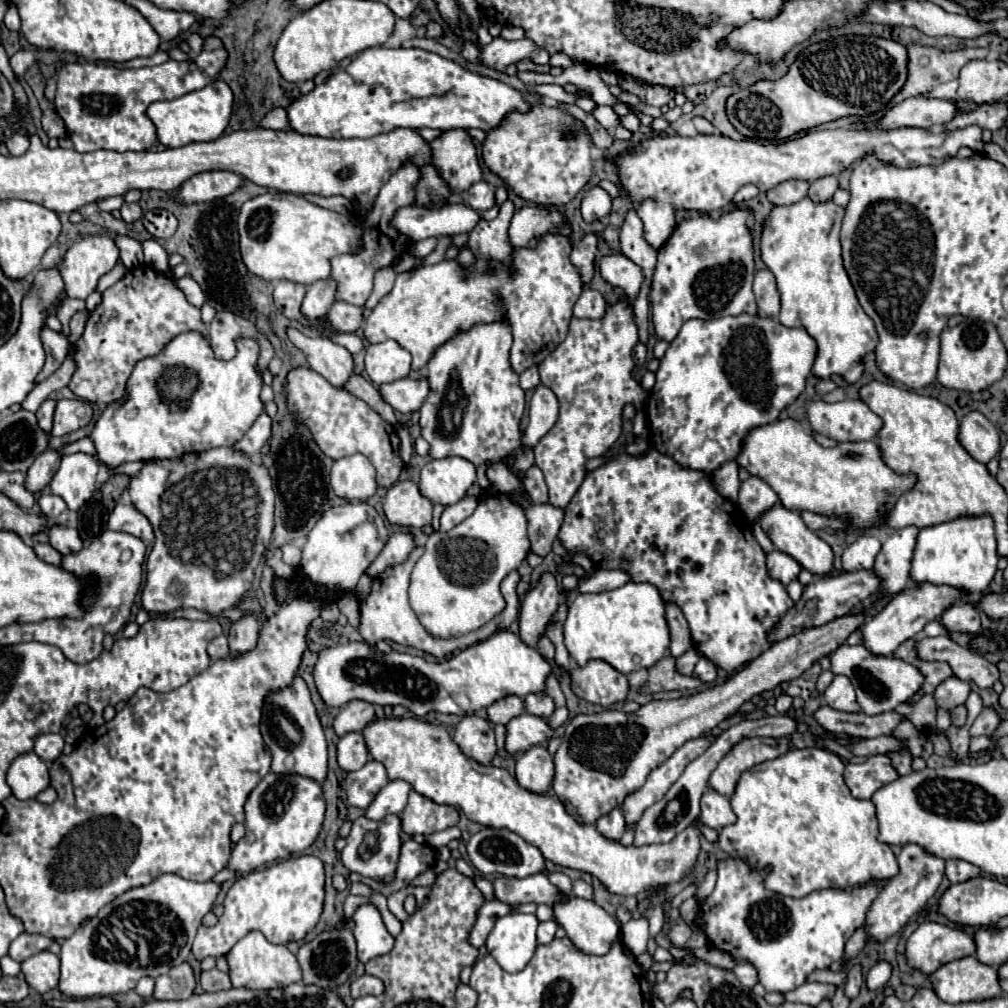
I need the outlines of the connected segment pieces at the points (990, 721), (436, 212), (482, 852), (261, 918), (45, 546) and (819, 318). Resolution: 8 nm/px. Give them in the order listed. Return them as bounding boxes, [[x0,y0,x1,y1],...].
[[971,707,1001,735],[391,201,481,241],[467,827,545,877],[191,855,325,961],[33,543,63,565],[761,197,879,385]]

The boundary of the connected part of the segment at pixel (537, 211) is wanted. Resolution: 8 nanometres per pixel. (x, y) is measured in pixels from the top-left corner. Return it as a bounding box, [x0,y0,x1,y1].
[509,205,571,245]

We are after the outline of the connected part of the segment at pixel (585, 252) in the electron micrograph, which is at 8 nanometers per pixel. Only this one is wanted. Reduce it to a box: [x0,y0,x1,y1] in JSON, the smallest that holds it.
[571,235,597,287]

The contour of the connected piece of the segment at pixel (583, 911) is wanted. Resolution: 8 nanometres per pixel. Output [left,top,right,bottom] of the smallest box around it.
[553,897,619,955]

